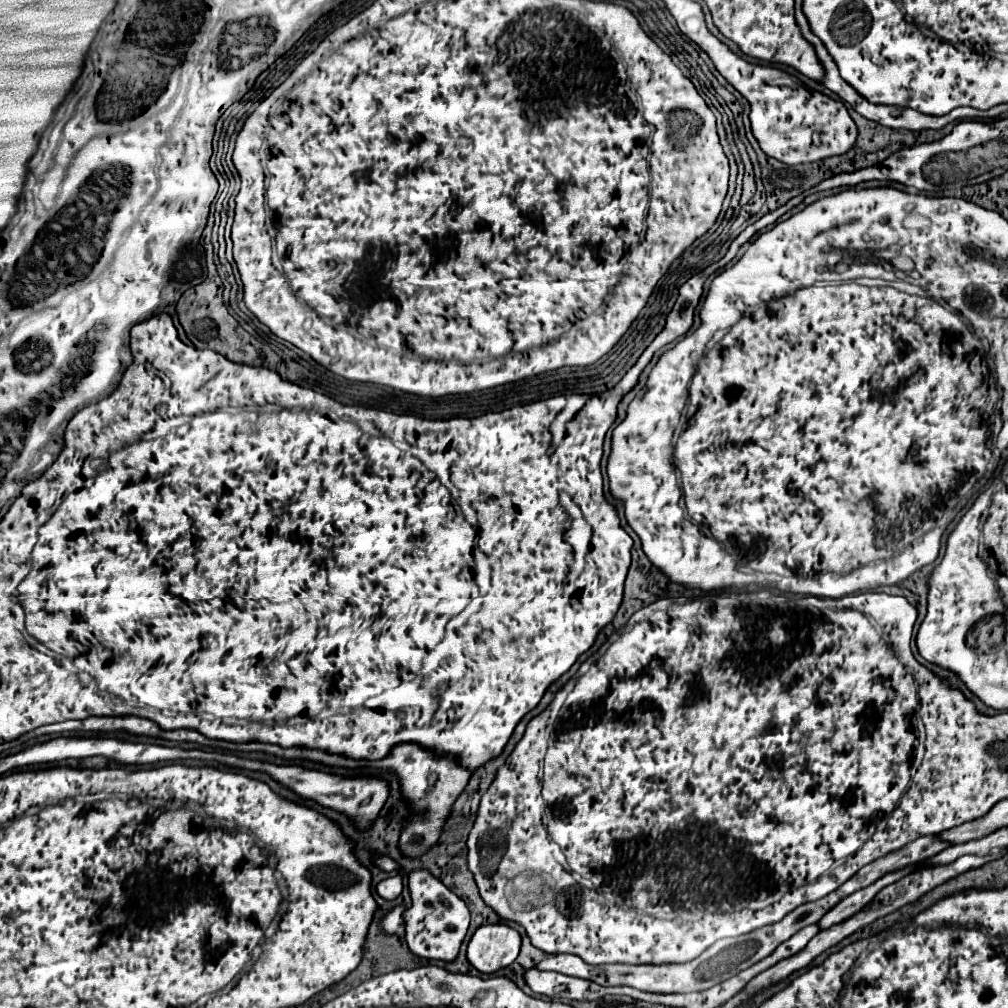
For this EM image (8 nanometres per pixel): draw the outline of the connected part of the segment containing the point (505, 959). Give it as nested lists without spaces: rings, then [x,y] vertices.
[[[482,925],[468,943],[468,961],[482,973],[496,973],[514,963],[518,951],[518,931],[508,925]]]

